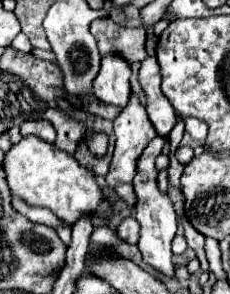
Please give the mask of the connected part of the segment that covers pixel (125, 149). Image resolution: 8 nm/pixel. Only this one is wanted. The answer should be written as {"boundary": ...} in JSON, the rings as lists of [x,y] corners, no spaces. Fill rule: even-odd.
{"boundary":[[[132,95],[130,103],[122,109],[122,113],[114,121],[114,153],[110,161],[110,171],[106,175],[108,187],[116,187],[118,183],[132,183],[138,171],[138,159],[146,145],[156,137],[152,123],[146,115],[146,109]]]}

